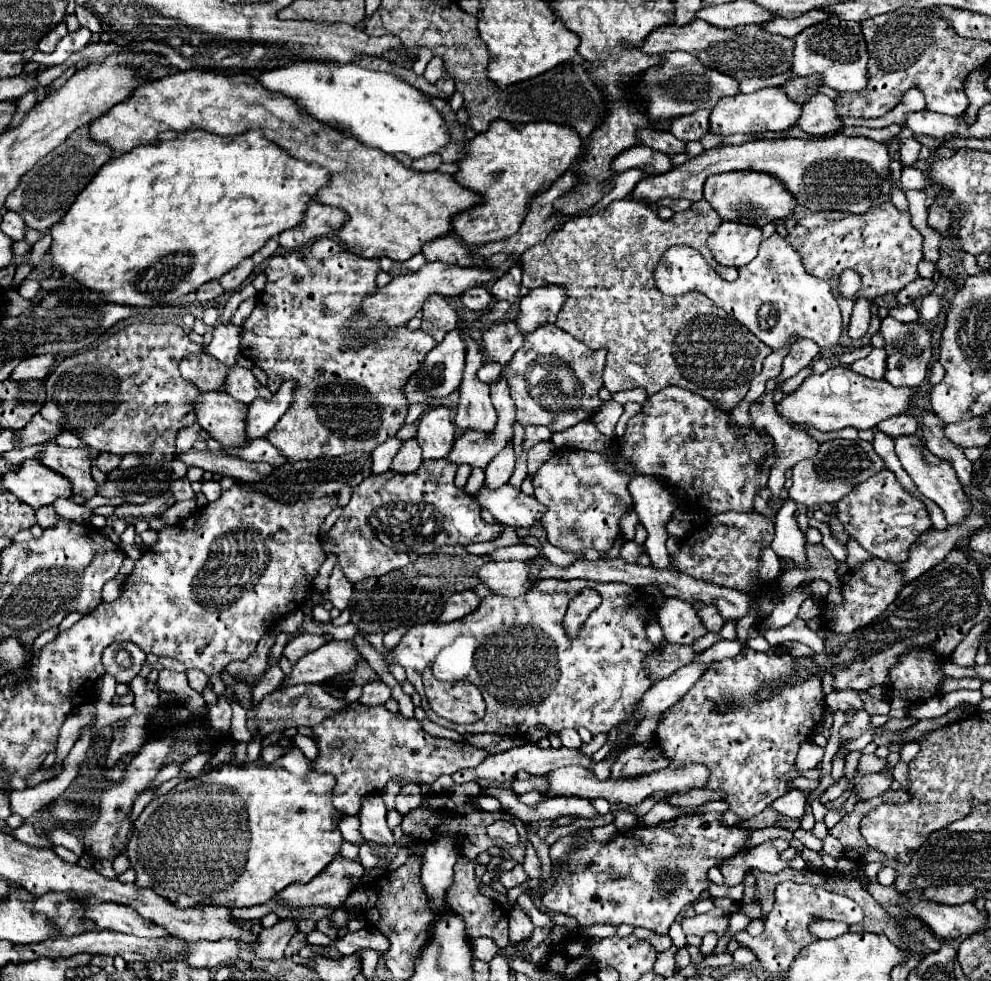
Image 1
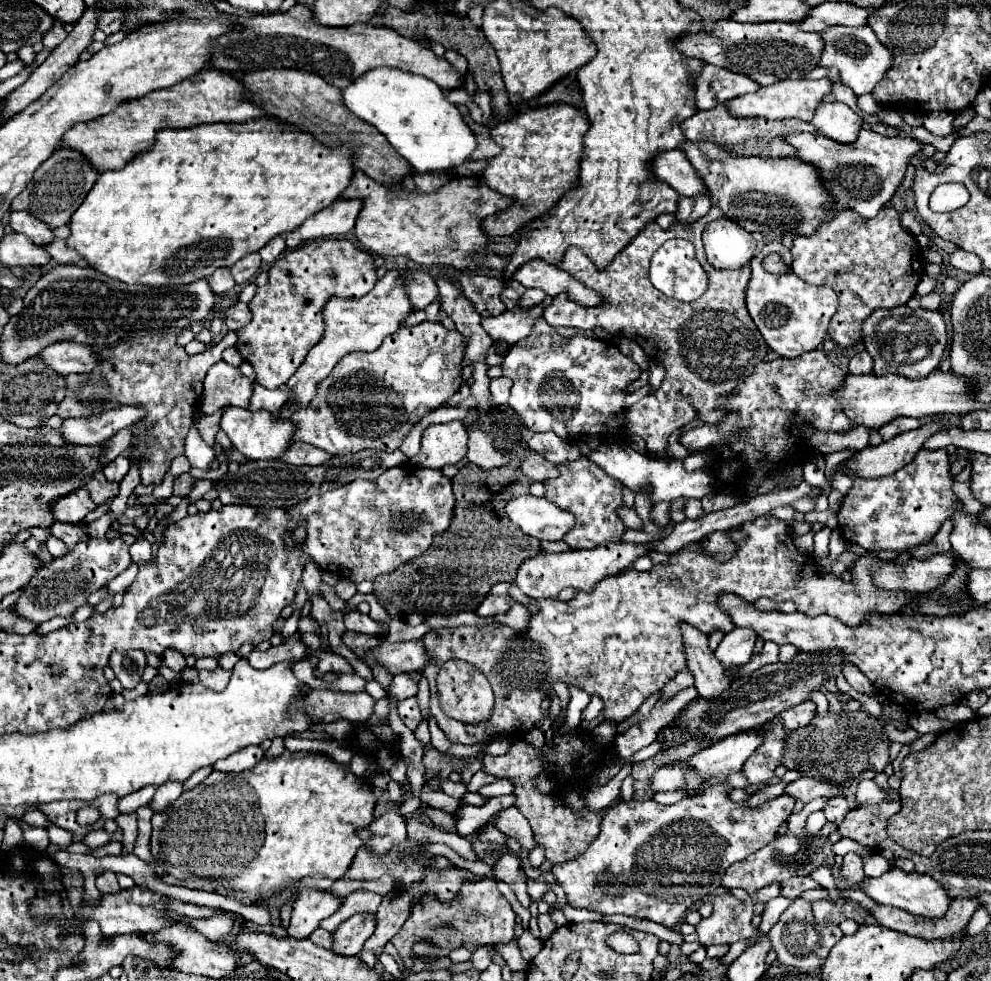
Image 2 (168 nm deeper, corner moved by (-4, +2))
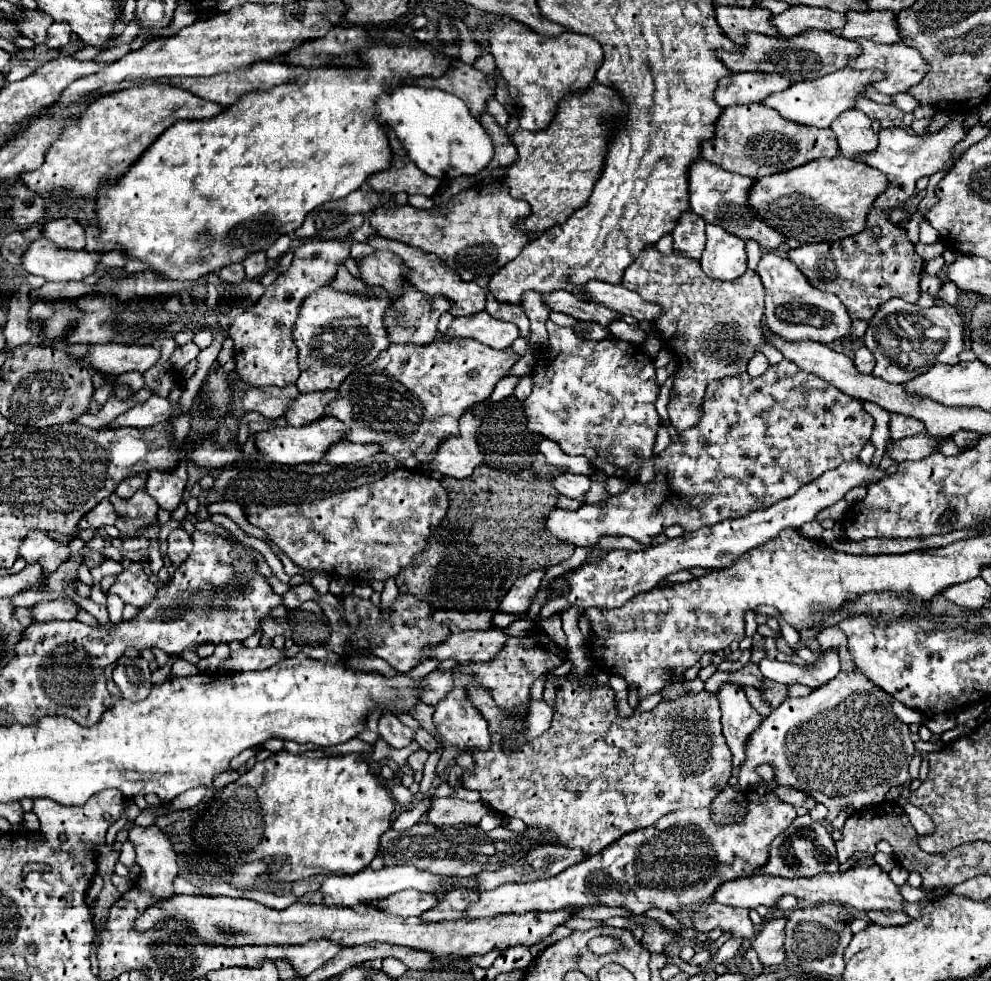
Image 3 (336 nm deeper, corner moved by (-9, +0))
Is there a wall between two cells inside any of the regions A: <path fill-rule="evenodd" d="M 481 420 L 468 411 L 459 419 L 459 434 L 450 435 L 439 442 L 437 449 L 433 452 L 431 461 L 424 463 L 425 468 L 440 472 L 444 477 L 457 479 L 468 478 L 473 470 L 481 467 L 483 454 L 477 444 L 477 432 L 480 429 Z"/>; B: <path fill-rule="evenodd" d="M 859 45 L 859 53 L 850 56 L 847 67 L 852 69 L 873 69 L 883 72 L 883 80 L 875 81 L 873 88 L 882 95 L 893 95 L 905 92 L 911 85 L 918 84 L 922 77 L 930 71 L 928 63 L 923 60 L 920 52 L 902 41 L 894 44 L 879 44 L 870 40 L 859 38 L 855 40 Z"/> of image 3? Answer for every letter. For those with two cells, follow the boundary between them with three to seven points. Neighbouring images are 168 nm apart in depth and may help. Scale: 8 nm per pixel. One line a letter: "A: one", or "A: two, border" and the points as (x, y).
A: one
B: one

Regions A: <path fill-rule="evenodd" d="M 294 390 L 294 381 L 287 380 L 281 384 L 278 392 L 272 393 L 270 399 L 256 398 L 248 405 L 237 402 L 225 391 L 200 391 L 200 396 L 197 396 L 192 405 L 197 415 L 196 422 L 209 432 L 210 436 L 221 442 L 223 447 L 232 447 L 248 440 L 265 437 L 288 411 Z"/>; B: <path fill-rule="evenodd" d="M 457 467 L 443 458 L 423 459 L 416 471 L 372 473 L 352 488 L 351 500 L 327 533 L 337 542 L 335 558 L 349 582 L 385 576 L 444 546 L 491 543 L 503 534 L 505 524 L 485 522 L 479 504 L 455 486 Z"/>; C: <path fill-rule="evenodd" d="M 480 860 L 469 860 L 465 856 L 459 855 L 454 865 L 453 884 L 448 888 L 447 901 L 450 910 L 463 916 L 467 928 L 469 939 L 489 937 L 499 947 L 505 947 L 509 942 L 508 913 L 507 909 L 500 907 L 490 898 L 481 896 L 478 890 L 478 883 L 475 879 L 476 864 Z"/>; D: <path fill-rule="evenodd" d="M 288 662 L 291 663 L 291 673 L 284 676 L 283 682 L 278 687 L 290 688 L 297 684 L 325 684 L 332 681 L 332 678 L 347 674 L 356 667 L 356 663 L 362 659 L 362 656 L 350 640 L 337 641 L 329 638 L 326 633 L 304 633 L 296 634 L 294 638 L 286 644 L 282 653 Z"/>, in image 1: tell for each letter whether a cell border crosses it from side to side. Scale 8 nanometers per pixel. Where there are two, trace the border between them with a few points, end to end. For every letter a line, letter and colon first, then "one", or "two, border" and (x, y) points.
A: two, border (247, 405), (244, 416), (244, 435), (246, 440)
B: one
C: one
D: two, border (329, 638), (326, 643), (305, 653), (291, 664)

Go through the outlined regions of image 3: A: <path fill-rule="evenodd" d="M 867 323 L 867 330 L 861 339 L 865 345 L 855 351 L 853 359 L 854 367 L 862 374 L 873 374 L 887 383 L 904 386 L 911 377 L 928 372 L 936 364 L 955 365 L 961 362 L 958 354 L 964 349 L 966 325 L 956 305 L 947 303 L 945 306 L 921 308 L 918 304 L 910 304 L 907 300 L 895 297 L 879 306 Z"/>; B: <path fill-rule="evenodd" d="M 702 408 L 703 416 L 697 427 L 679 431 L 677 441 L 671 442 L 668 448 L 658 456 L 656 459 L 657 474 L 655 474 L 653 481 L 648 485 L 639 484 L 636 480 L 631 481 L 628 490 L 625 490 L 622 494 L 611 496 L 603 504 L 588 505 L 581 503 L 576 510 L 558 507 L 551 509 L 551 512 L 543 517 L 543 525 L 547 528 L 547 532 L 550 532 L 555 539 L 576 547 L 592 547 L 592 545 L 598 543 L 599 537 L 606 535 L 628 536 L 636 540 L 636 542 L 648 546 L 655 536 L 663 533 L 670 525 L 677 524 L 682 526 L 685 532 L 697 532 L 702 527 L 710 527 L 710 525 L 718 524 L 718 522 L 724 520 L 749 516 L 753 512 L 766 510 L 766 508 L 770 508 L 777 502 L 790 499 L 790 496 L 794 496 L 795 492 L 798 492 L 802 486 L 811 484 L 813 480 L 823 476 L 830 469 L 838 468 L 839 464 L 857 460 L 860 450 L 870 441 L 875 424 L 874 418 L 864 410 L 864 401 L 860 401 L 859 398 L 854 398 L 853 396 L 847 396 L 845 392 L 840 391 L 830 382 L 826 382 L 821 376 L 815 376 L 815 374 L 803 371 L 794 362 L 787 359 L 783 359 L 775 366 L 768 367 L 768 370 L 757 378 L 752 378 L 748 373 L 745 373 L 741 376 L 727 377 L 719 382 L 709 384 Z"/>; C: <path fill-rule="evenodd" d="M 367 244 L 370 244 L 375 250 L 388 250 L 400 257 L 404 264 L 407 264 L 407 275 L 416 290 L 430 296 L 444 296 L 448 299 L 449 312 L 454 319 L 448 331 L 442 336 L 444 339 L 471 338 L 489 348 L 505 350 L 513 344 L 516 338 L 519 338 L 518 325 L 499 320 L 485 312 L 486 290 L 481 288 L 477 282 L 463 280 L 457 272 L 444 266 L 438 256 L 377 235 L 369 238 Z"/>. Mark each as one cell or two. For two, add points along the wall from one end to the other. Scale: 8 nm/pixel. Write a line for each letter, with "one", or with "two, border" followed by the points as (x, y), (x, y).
A: two, border (865, 345), (874, 358), (872, 373)
B: one
C: two, border (484, 311), (461, 314), (454, 318)

